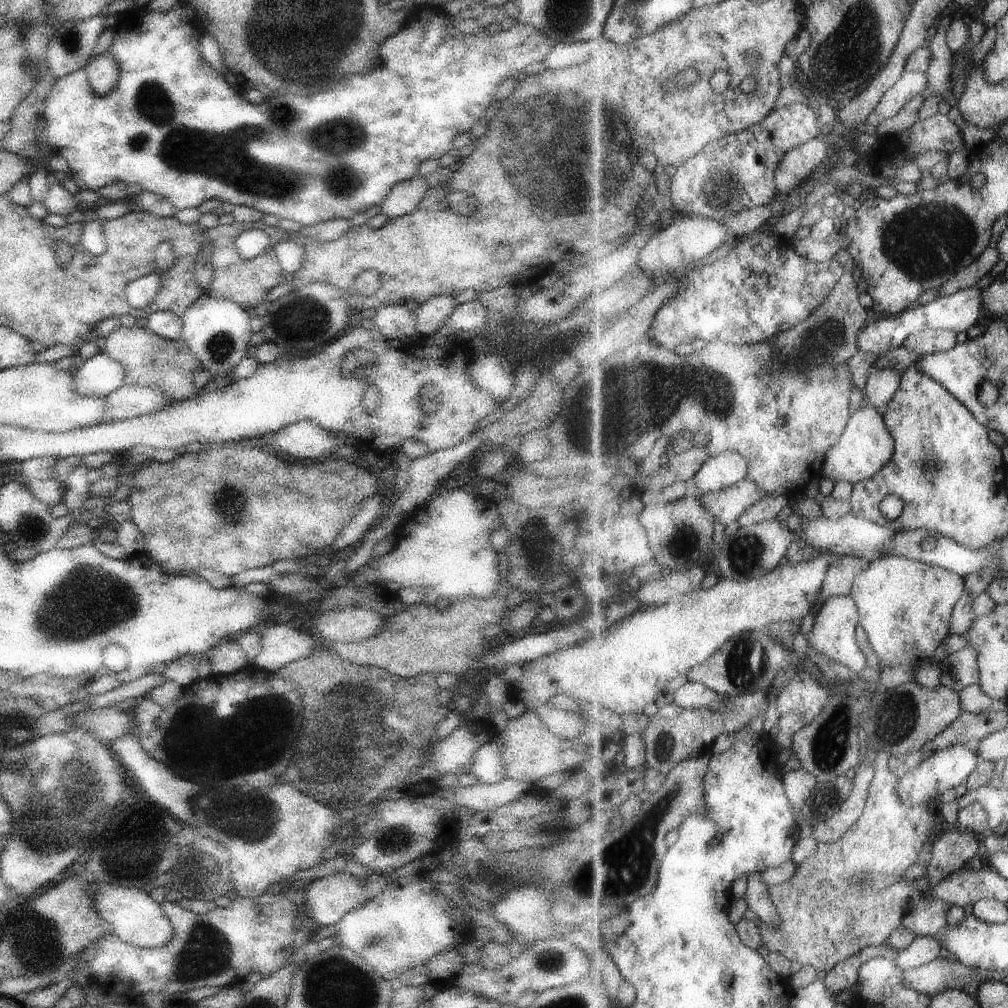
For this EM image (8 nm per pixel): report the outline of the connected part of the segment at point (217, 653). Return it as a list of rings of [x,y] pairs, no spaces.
[[[236,638],[224,640],[216,648],[211,648],[207,657],[214,674],[234,674],[252,664]]]

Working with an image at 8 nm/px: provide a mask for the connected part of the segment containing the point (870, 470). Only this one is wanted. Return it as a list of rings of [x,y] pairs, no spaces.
[[[865,404],[853,413],[842,438],[834,444],[826,457],[824,476],[840,482],[852,482],[857,485],[880,474],[897,454],[897,444],[886,424],[886,416],[876,406]]]

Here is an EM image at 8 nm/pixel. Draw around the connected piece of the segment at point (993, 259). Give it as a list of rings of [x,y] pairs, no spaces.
[[[995,242],[986,249],[986,252],[984,252],[981,258],[976,260],[974,264],[960,271],[952,280],[944,284],[944,286],[939,289],[939,296],[950,296],[961,290],[974,287],[982,278],[988,276],[988,274],[994,270],[994,266],[1002,259],[1000,249]]]

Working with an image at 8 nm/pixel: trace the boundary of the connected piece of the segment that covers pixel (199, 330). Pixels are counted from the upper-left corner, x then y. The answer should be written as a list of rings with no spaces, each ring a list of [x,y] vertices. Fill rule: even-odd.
[[[203,294],[182,316],[182,338],[186,341],[192,354],[202,364],[202,369],[212,372],[214,376],[230,376],[232,370],[239,366],[247,356],[251,346],[253,331],[250,327],[250,316],[241,304],[235,300],[212,298]]]

